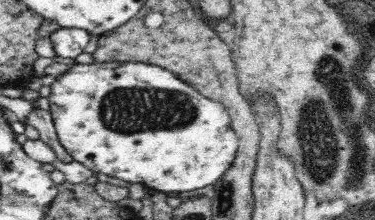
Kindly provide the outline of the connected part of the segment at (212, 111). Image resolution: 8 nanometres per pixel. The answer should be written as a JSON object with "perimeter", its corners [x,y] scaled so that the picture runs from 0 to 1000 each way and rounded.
{"perimeter":[[[251,282],[248,291],[200,291],[189,300],[173,336],[144,359],[133,382],[136,418],[128,441],[133,473],[133,514],[139,550],[144,555],[147,591],[152,591],[152,623],[168,655],[173,686],[189,709],[195,732],[224,745],[237,773],[248,782],[269,782],[301,809],[323,809],[355,836],[381,836],[397,868],[408,873],[509,873],[515,877],[525,855],[547,855],[573,836],[611,773],[637,668],[635,623],[627,614],[627,591],[616,582],[616,541],[600,482],[579,455],[547,445],[536,436],[520,400],[499,391],[493,373],[483,373],[477,355],[467,355],[456,327],[424,309],[424,300],[403,300],[403,291],[381,291],[381,282]]]}

